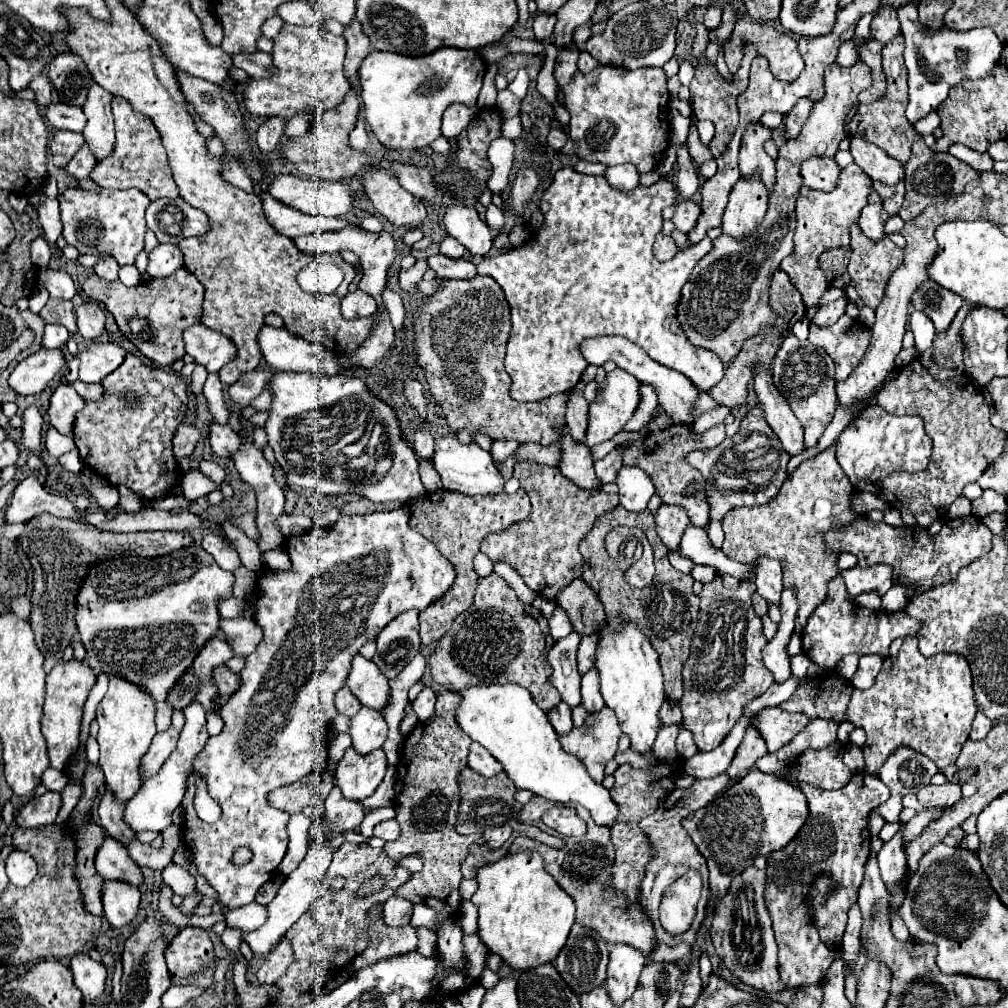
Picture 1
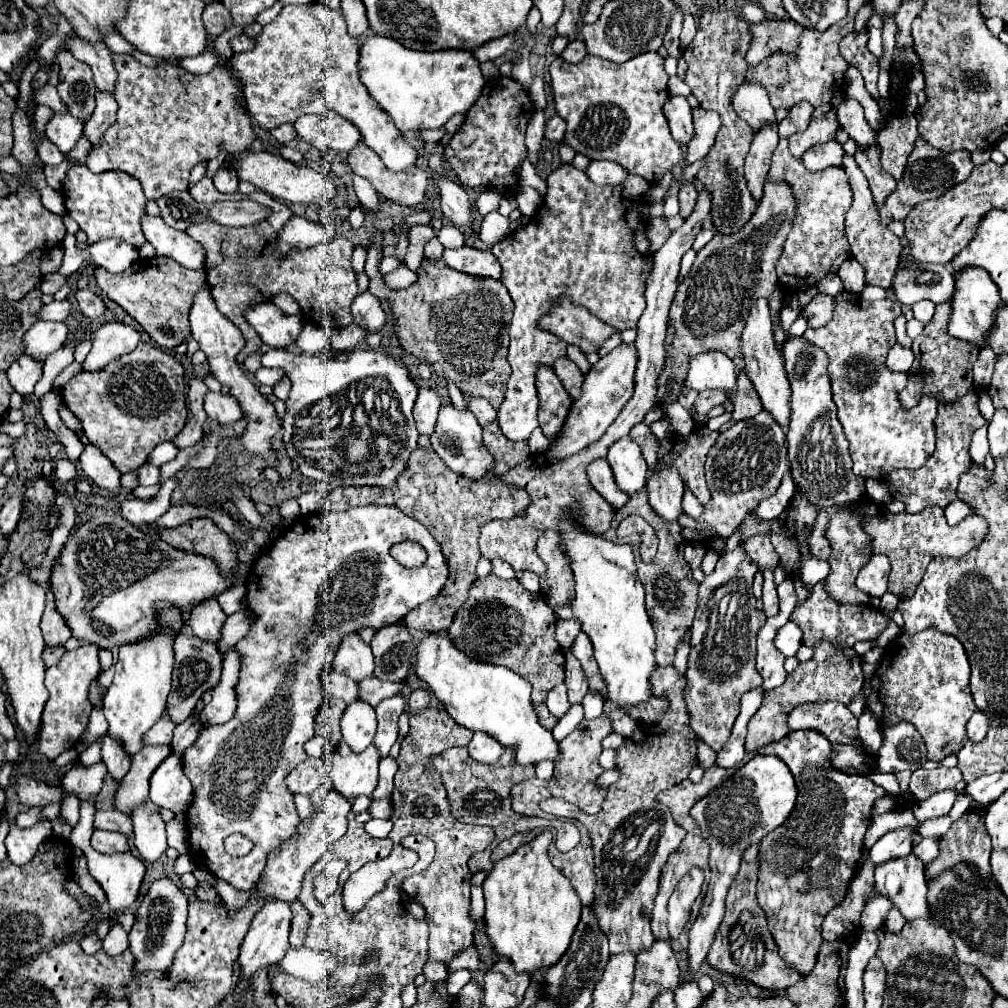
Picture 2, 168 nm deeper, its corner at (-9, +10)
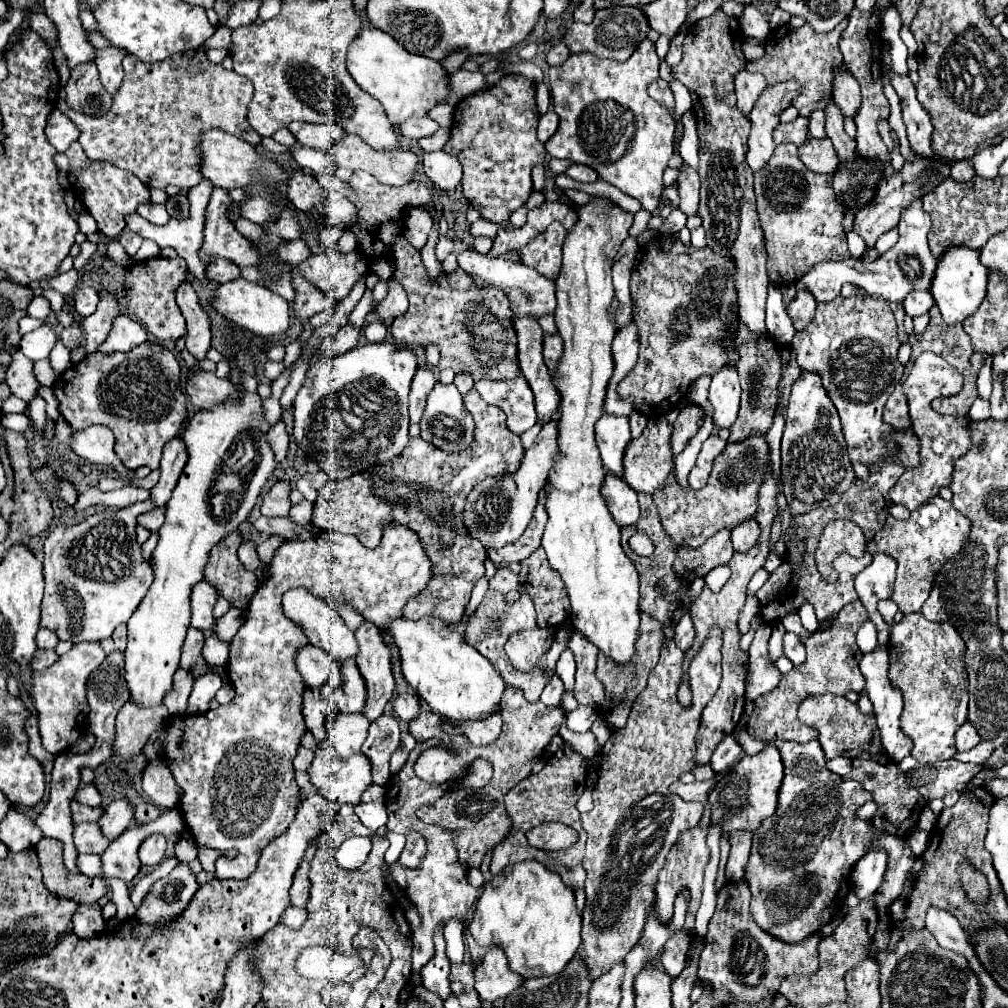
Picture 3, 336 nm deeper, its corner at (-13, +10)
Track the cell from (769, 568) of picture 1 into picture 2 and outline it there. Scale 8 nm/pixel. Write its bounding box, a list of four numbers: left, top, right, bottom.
[743,535,779,571]

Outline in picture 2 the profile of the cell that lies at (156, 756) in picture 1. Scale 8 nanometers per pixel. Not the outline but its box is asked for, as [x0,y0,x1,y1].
[115,745,171,815]

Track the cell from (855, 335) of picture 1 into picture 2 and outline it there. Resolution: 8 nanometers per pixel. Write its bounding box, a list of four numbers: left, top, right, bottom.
[805,293,937,479]

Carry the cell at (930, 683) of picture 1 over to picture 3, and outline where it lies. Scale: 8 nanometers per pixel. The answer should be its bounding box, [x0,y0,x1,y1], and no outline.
[889,613,967,763]

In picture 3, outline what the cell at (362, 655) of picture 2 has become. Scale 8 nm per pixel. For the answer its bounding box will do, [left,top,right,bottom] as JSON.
[283,587,357,663]

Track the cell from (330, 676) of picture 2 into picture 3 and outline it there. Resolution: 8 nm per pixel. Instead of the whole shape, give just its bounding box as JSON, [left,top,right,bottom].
[295,643,341,687]

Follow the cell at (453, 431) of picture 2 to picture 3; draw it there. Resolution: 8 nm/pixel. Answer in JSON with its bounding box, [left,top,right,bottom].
[419,383,473,453]

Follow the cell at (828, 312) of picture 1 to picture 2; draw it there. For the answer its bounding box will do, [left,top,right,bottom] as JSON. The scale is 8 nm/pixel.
[803,295,835,329]

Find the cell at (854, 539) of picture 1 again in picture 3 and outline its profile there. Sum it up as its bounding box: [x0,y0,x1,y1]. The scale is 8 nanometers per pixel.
[871,497,969,613]

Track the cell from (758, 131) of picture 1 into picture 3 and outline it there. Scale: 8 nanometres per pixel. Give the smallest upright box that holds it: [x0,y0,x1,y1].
[735,71,767,115]

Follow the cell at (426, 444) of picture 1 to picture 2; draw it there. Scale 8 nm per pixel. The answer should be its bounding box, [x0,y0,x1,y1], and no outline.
[413,385,441,437]

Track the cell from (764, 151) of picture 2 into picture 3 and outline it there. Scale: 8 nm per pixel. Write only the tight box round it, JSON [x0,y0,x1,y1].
[747,81,801,171]

